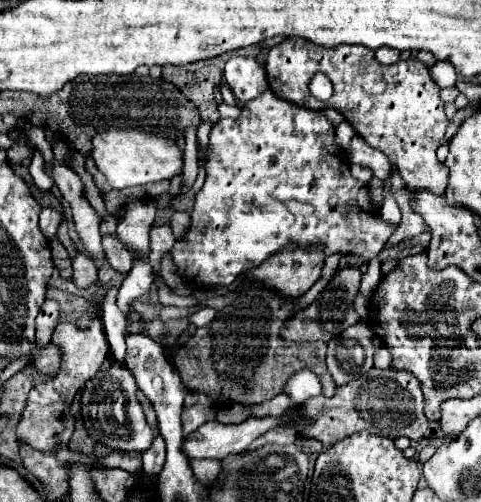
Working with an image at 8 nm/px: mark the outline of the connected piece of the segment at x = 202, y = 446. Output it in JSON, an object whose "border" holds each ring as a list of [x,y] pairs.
{"border":[[[249,417],[247,421],[237,425],[209,421],[183,439],[183,453],[189,459],[223,461],[227,455],[245,451],[257,437],[267,433],[271,427],[283,423],[285,423],[283,417],[261,417],[261,419]]]}

